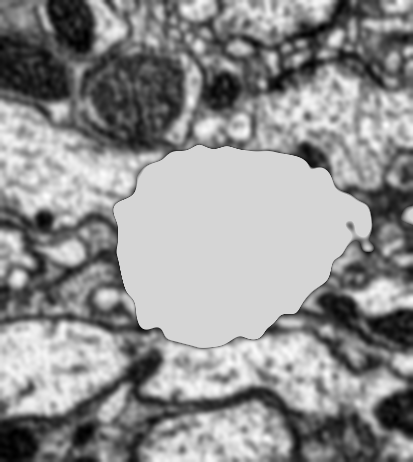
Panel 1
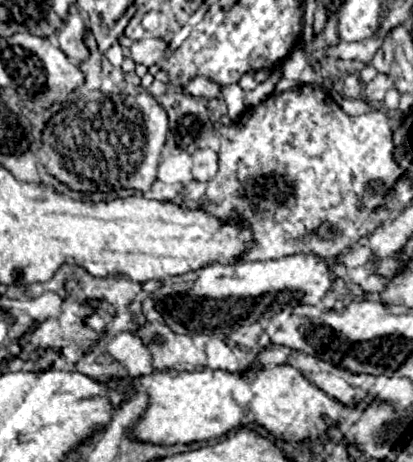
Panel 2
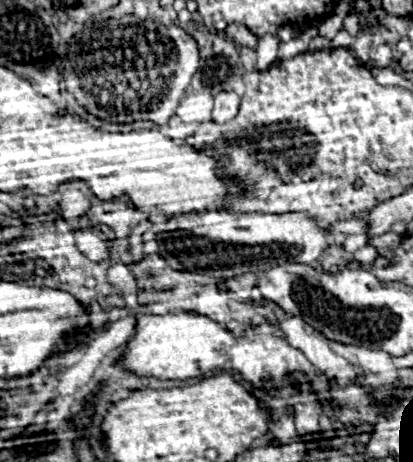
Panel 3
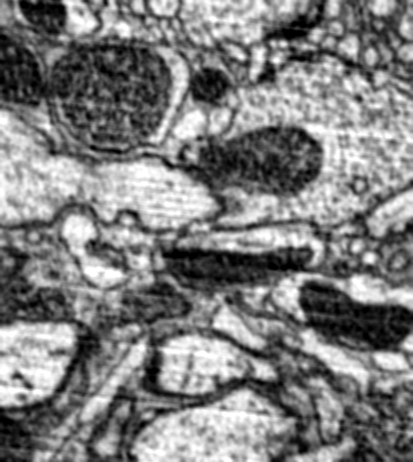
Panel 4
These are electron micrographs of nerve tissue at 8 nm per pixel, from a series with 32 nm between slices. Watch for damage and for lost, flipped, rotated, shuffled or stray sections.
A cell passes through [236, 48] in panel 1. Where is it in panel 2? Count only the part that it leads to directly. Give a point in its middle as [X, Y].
[204, 88]

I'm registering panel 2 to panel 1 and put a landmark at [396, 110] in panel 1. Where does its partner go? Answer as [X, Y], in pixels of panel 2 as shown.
[360, 135]

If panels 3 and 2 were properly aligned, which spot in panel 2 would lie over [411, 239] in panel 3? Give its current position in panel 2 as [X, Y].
[410, 263]

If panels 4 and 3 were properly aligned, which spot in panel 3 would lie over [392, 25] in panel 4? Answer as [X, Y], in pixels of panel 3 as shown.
[406, 27]

